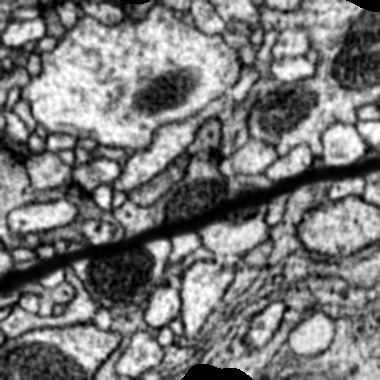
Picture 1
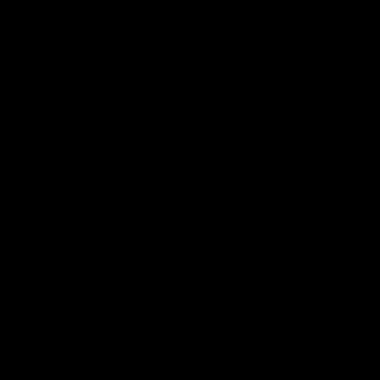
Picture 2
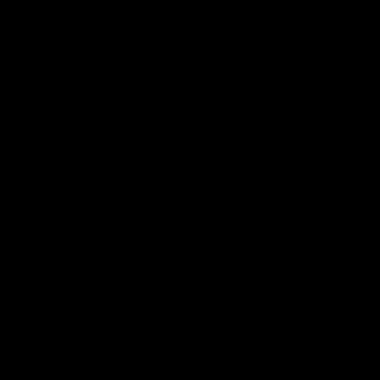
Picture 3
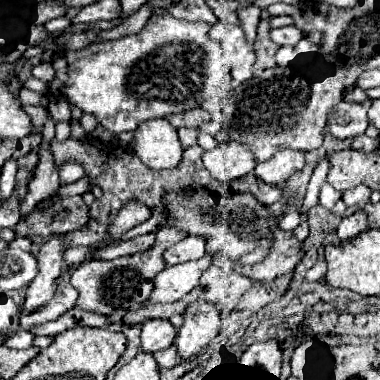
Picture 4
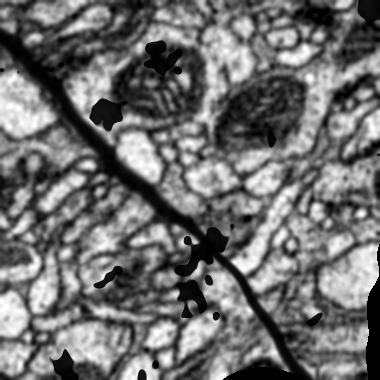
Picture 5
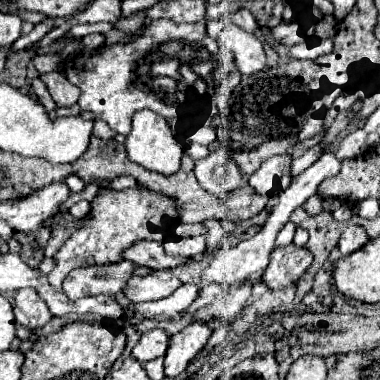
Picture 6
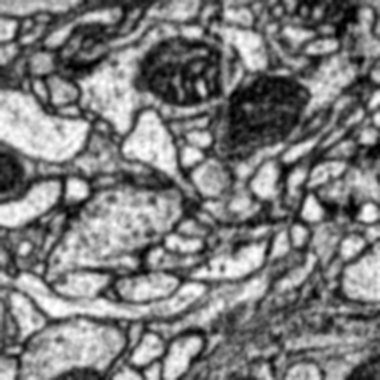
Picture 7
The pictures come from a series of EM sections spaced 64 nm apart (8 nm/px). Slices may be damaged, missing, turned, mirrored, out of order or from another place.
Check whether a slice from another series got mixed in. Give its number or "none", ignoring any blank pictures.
none

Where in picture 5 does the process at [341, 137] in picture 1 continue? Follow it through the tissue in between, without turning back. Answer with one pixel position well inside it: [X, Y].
[343, 126]

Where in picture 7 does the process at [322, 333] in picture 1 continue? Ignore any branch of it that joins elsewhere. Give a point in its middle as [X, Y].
[302, 379]

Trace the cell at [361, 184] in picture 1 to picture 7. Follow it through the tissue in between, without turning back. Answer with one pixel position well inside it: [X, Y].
[352, 246]

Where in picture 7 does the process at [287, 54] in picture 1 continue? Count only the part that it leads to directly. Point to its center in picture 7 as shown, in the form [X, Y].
[296, 37]

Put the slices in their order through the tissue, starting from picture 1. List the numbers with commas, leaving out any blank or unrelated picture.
1, 4, 5, 6, 7

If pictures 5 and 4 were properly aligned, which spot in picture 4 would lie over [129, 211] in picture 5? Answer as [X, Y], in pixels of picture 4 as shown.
[113, 225]

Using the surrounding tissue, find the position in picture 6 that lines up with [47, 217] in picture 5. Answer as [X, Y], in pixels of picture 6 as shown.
[37, 226]

